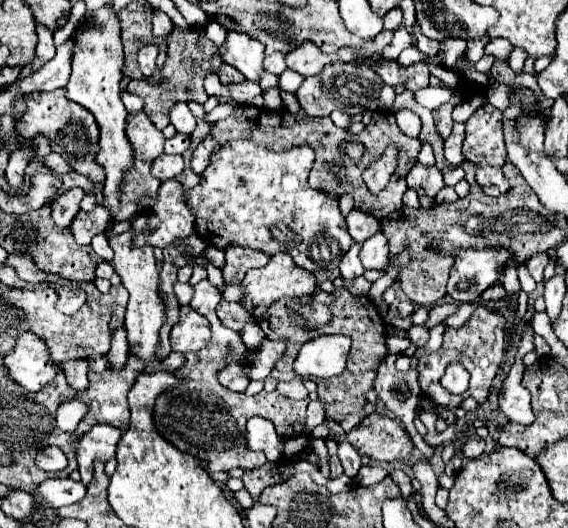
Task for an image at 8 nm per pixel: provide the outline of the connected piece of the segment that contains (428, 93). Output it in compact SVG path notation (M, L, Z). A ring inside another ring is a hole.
M426 87L422 91L416 91L416 99L424 99L424 107L438 109L440 105L448 103L454 97L454 91L448 87Z

